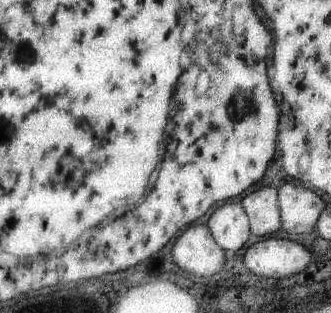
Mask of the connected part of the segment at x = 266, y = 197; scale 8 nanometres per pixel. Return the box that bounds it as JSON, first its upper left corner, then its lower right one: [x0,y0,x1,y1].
[241,189,283,236]

